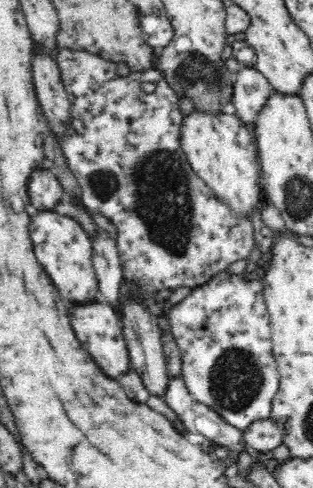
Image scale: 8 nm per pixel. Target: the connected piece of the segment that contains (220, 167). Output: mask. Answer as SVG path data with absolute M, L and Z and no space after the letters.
M231 109L223 114L195 110L185 116L181 123L180 147L193 171L236 215L251 215L255 205L264 199L253 128L239 120Z

